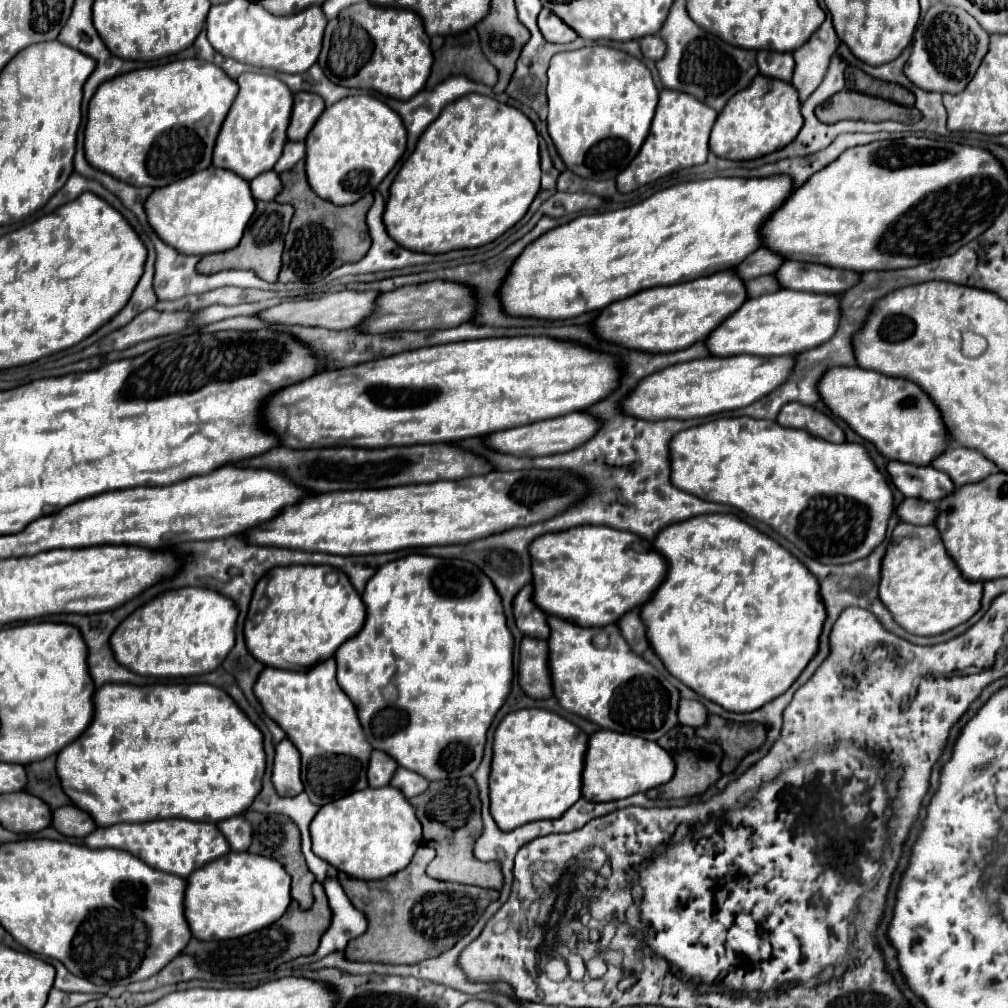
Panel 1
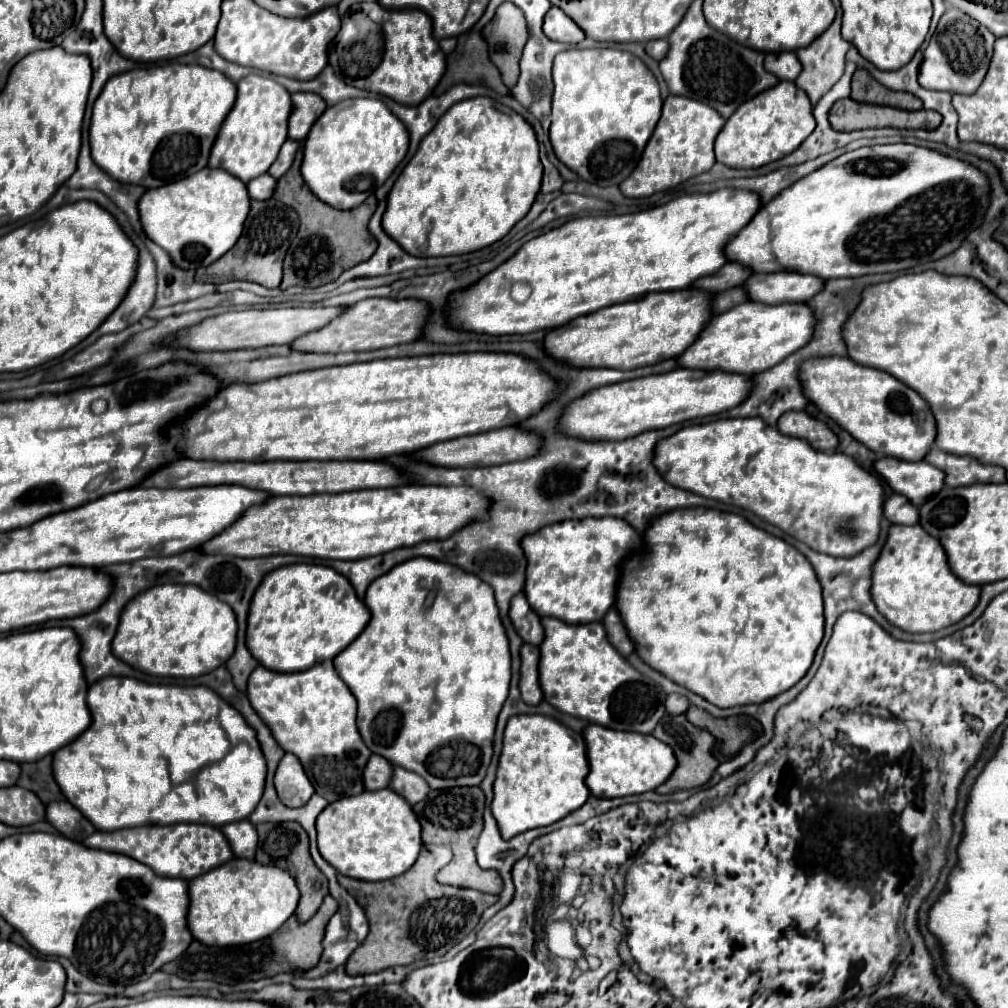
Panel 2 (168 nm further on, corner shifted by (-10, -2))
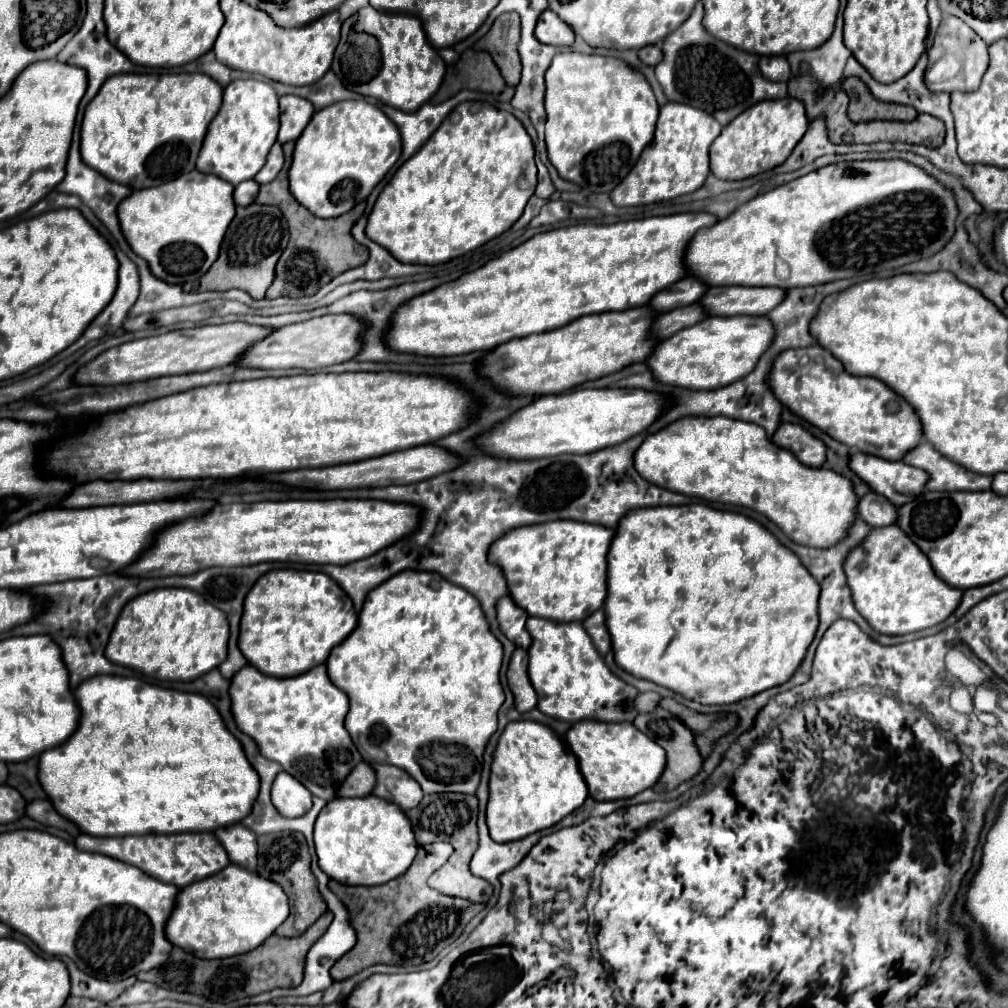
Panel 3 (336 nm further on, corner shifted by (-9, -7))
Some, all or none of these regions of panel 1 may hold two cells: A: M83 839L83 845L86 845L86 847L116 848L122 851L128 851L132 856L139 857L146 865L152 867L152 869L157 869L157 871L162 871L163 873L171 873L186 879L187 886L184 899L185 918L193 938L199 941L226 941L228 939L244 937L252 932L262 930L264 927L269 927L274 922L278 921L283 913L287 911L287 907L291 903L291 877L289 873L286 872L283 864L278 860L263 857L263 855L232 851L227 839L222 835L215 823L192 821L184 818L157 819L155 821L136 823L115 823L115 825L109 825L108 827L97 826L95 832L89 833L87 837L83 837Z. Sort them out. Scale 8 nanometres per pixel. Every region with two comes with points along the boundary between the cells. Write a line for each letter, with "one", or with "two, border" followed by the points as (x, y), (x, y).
A: two, border (231, 850), (196, 868), (186, 879)

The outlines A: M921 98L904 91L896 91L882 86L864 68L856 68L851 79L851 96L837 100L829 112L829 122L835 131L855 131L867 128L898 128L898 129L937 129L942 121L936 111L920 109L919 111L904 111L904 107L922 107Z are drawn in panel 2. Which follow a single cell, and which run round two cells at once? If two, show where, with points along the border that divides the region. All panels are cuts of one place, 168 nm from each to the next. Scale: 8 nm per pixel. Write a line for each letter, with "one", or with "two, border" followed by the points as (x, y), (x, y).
A: two, border (850, 97), (860, 102), (871, 102), (901, 109)

